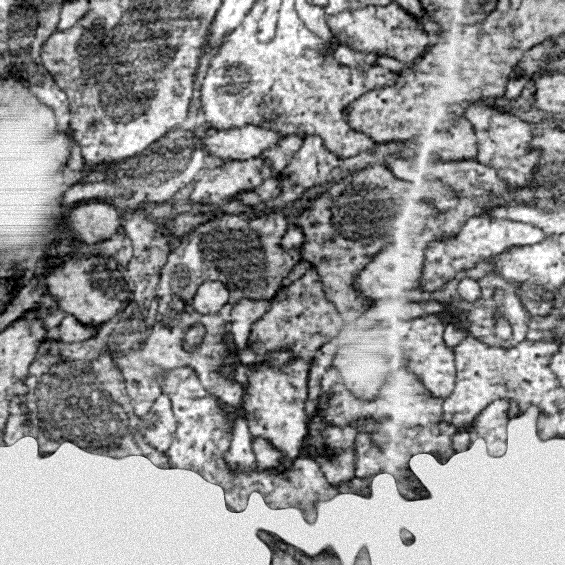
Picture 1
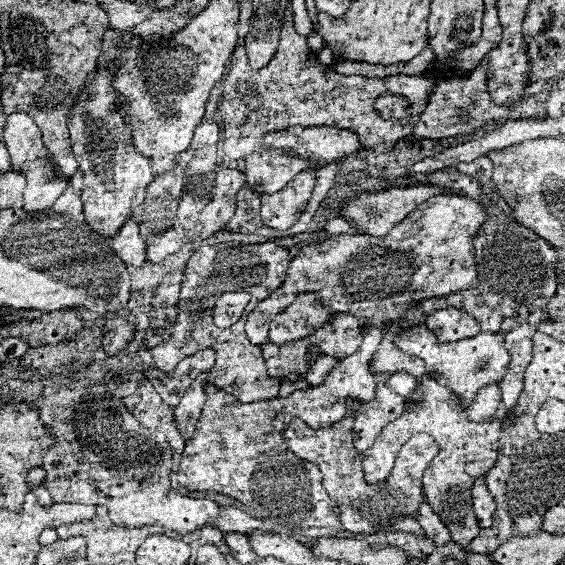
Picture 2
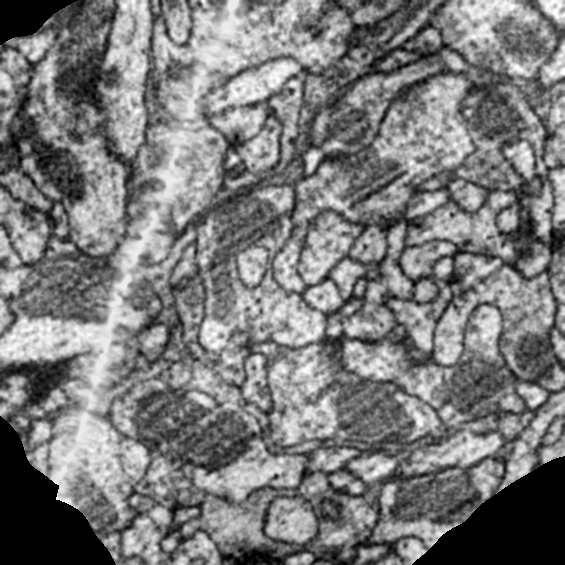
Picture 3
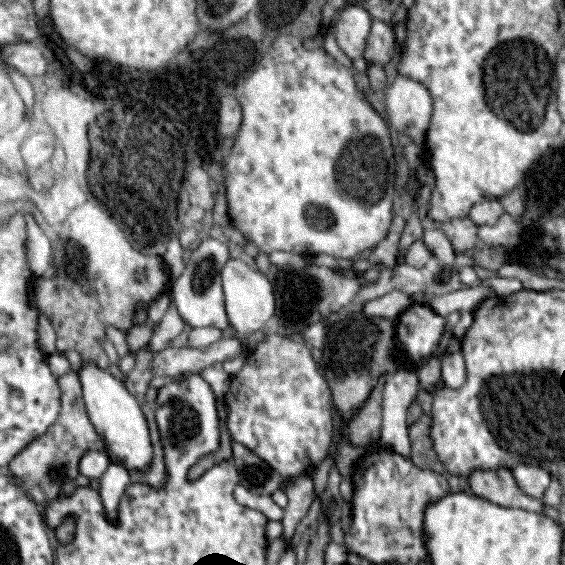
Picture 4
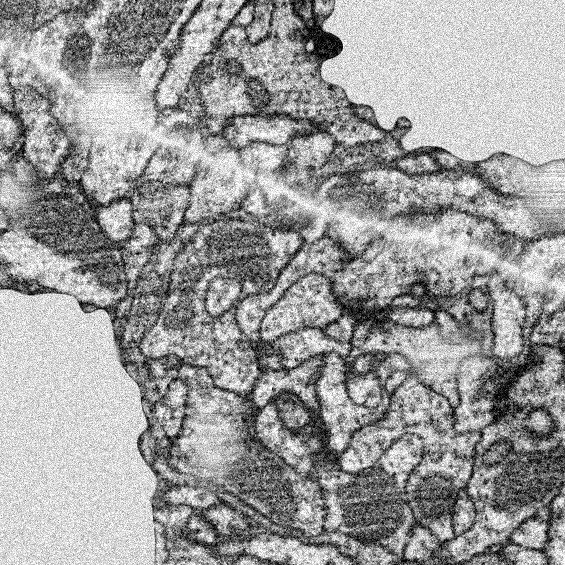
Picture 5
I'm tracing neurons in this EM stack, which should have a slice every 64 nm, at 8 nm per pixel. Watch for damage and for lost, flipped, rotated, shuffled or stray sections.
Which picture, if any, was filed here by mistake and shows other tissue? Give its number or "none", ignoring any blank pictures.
4

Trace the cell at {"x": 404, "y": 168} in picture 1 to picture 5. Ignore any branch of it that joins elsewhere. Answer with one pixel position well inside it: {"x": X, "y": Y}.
{"x": 419, "y": 164}

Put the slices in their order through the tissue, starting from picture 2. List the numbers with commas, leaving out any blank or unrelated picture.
2, 3, 5, 1

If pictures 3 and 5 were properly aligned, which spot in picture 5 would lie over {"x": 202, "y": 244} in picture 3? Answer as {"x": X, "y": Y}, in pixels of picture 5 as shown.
{"x": 186, "y": 252}

